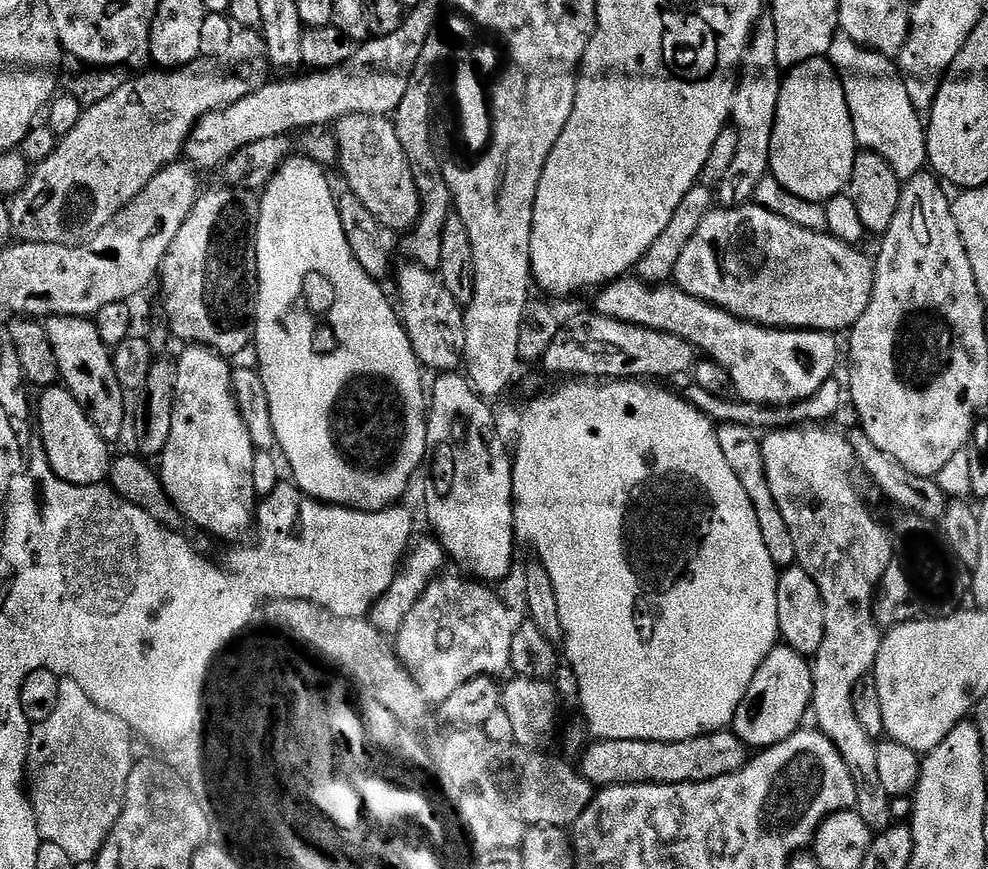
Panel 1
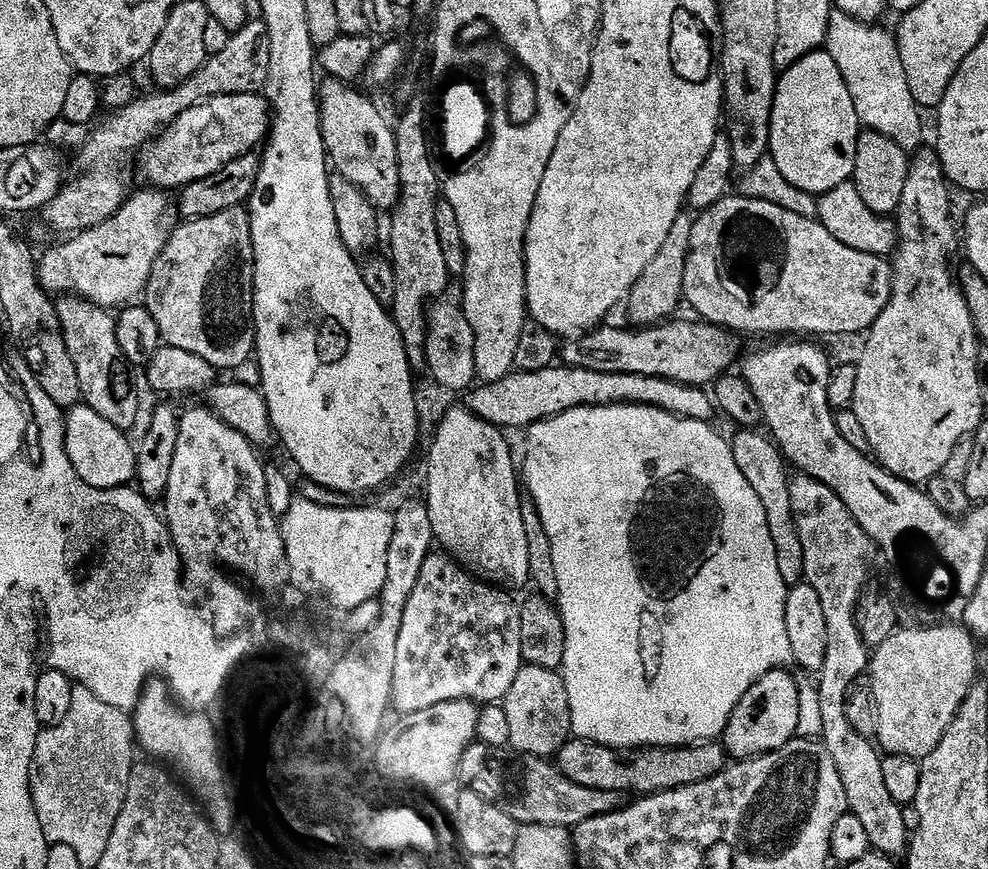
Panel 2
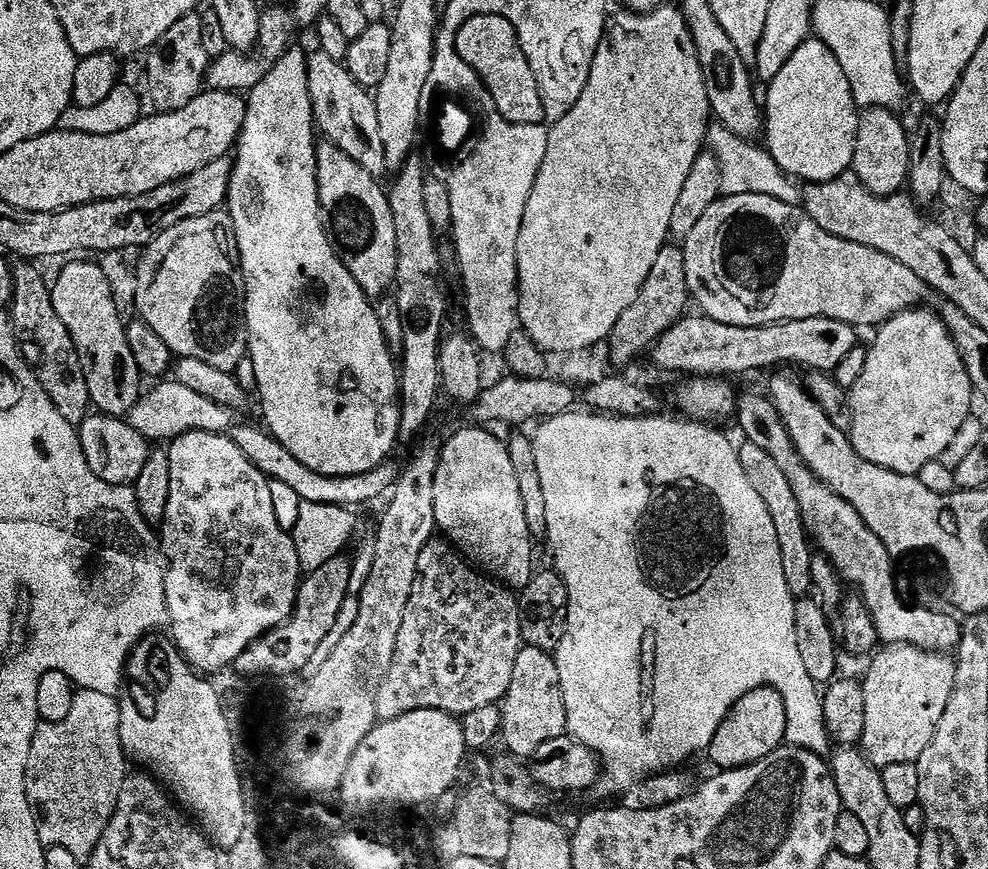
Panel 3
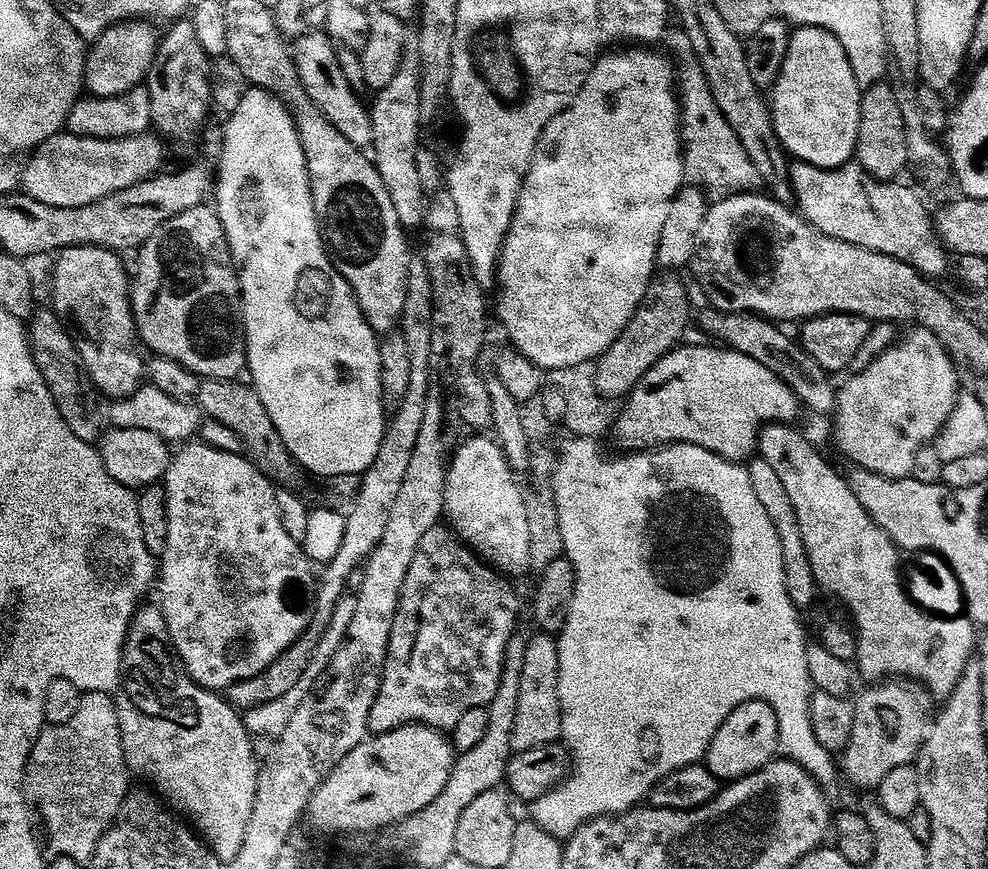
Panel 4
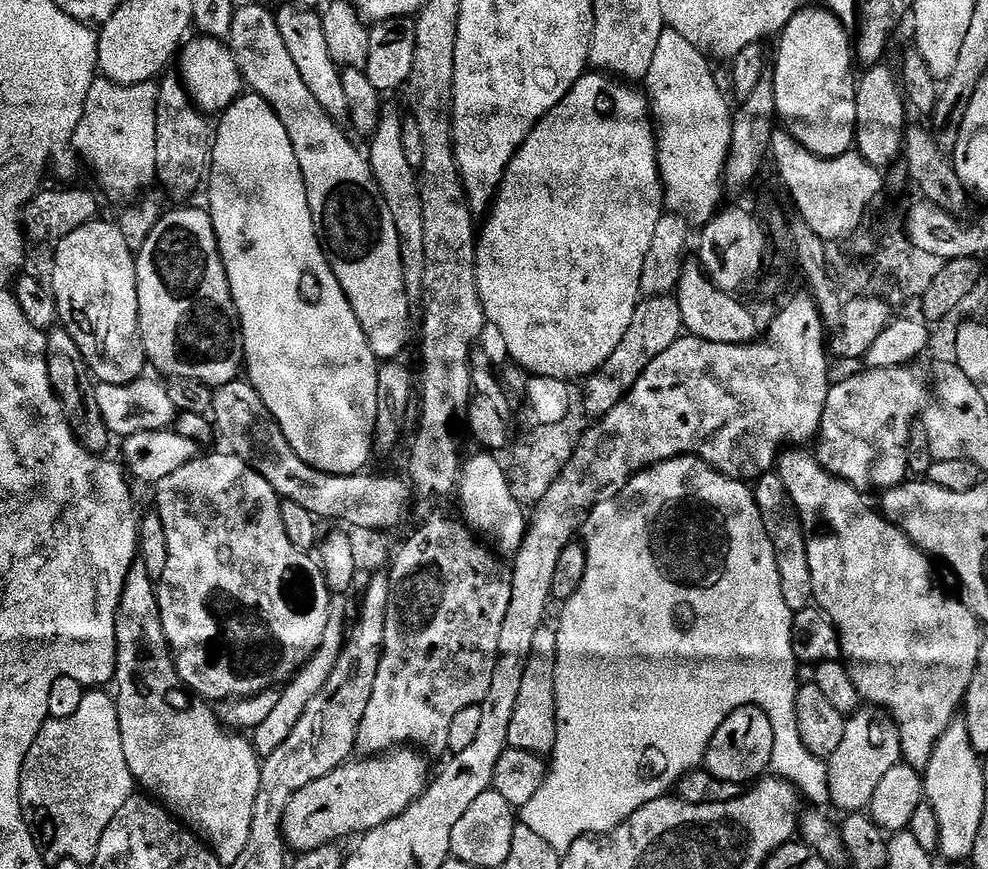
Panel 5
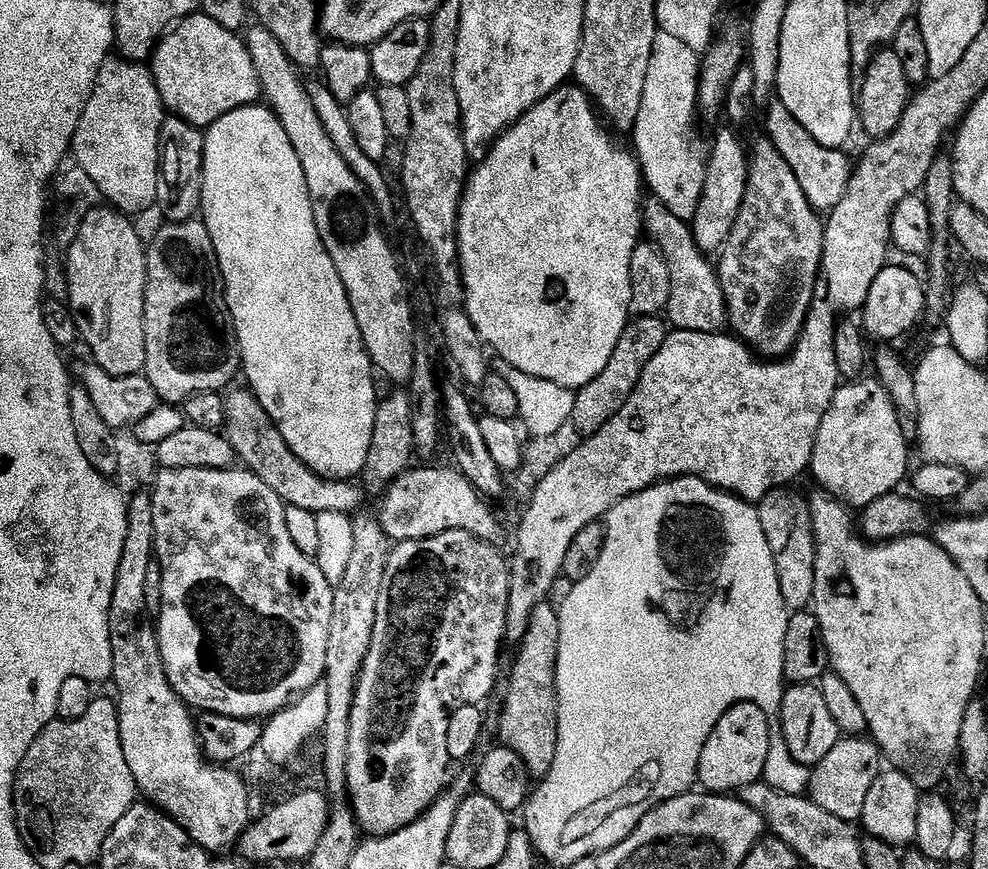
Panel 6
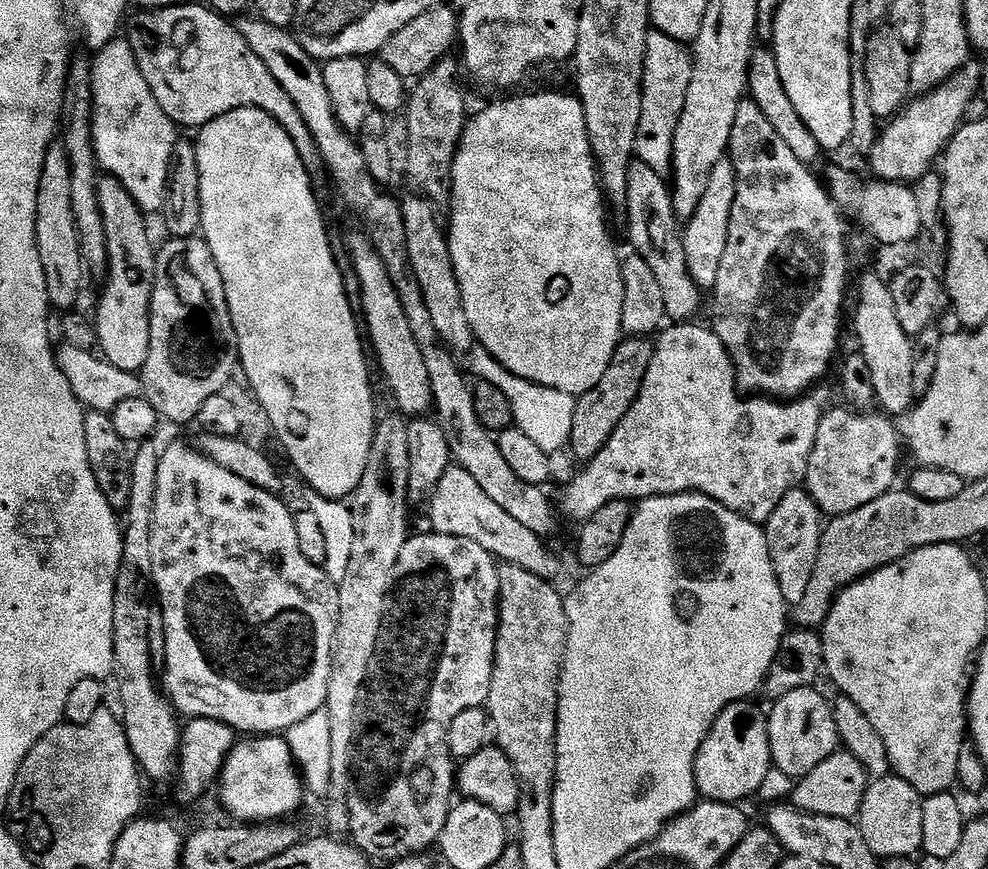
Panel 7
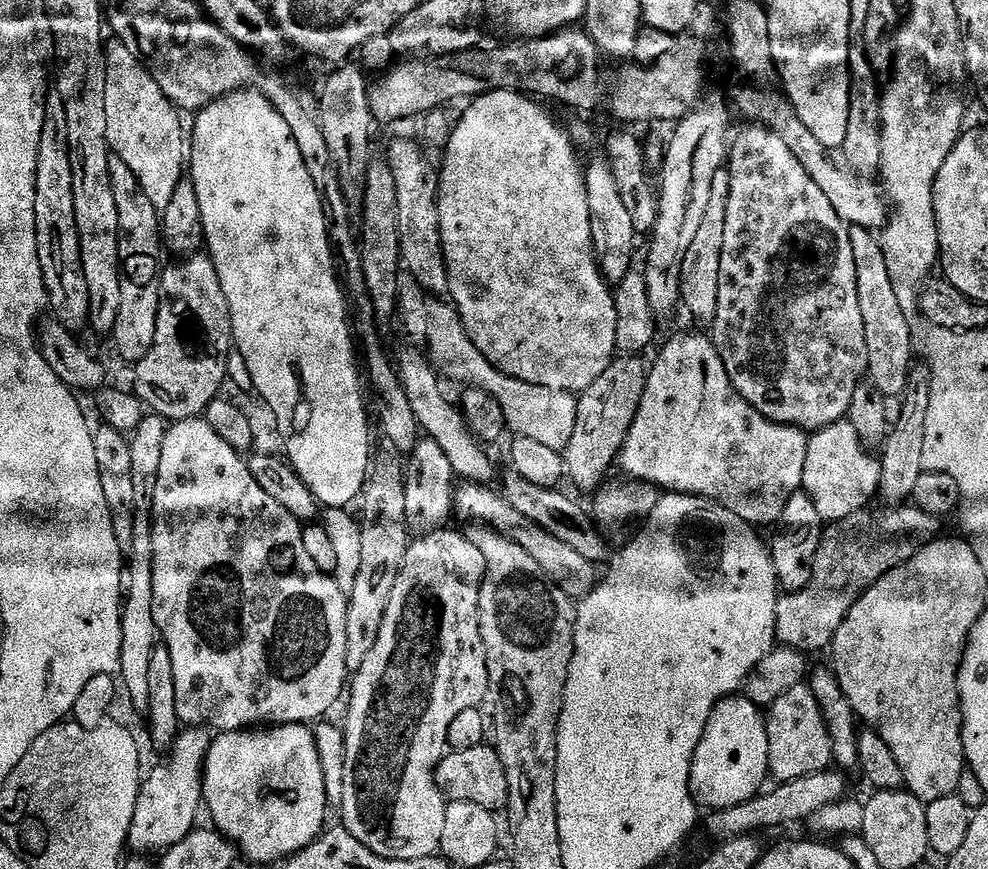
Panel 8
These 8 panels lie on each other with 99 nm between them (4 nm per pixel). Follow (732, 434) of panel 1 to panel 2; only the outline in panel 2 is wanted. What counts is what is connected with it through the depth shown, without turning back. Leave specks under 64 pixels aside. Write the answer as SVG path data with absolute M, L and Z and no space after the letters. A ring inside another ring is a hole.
M756 430L737 431L736 437L731 437L734 462L738 462L738 470L746 474L746 482L754 486L754 494L762 498L762 506L766 510L766 522L770 528L770 538L774 540L774 550L778 556L780 579L790 586L804 580L804 563L802 562L802 544L798 538L798 530L794 526L794 514L790 506L789 490L790 476L787 476L786 461L780 455L779 448L767 435L759 436Z

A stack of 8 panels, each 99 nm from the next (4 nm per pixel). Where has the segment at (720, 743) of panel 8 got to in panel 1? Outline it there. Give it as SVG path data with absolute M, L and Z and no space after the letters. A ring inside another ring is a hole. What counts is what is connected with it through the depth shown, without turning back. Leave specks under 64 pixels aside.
M777 646L758 666L730 728L749 749L763 750L778 742L786 742L794 733L801 731L804 715L812 706L812 666L793 648Z

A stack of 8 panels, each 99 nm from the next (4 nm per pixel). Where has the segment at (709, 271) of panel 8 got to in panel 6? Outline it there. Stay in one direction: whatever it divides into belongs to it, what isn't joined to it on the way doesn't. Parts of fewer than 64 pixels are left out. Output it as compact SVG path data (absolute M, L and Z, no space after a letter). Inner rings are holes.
M720 132L712 144L712 152L707 157L706 182L704 193L696 216L690 221L690 227L698 246L705 254L716 254L723 249L730 238L730 230L734 230L734 222L738 222L738 210L742 210L742 198L746 198L746 182L748 181L748 161L750 148L736 132Z

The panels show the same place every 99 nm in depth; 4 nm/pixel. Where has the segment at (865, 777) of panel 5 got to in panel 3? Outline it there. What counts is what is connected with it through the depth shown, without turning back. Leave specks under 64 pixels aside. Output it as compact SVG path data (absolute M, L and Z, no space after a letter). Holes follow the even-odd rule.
M909 644L881 647L871 657L872 665L862 676L866 694L866 730L862 730L859 747L864 757L883 770L895 764L915 764L922 750L930 746L946 702L954 690L955 659L942 652L928 652Z

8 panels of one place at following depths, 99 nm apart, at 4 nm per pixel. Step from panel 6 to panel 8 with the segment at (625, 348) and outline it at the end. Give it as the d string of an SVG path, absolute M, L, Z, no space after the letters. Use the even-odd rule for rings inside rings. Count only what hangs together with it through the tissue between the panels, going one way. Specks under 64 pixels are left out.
M639 355L613 359L606 374L602 374L594 386L579 393L576 401L578 422L574 422L574 435L562 455L567 479L572 479L573 486L580 492L595 493L609 479L608 467L619 461L626 434L630 434L630 426L646 390L649 365L642 360Z

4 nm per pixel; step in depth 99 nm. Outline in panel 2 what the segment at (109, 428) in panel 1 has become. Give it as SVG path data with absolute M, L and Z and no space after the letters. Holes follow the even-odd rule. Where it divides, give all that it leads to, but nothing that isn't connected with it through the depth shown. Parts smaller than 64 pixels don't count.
M61 295L55 305L56 316L60 319L60 331L64 333L64 341L78 374L83 403L115 428L129 430L134 427L136 415L140 412L140 400L132 389L132 376L128 373L129 361L125 359L115 338L115 319L108 317L109 313L104 308L76 295Z

